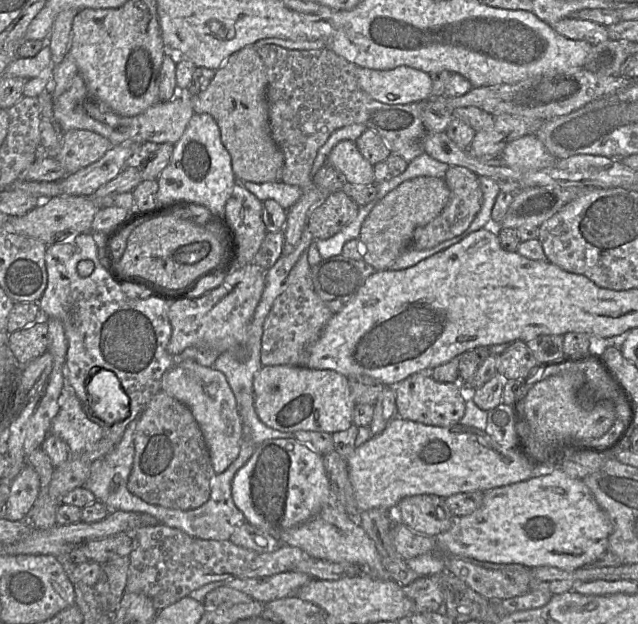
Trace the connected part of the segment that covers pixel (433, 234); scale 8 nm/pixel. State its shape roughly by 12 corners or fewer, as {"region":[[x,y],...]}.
{"region":[[451,165],[450,199],[416,228],[408,247],[424,250],[462,234],[479,212],[479,176]]}

